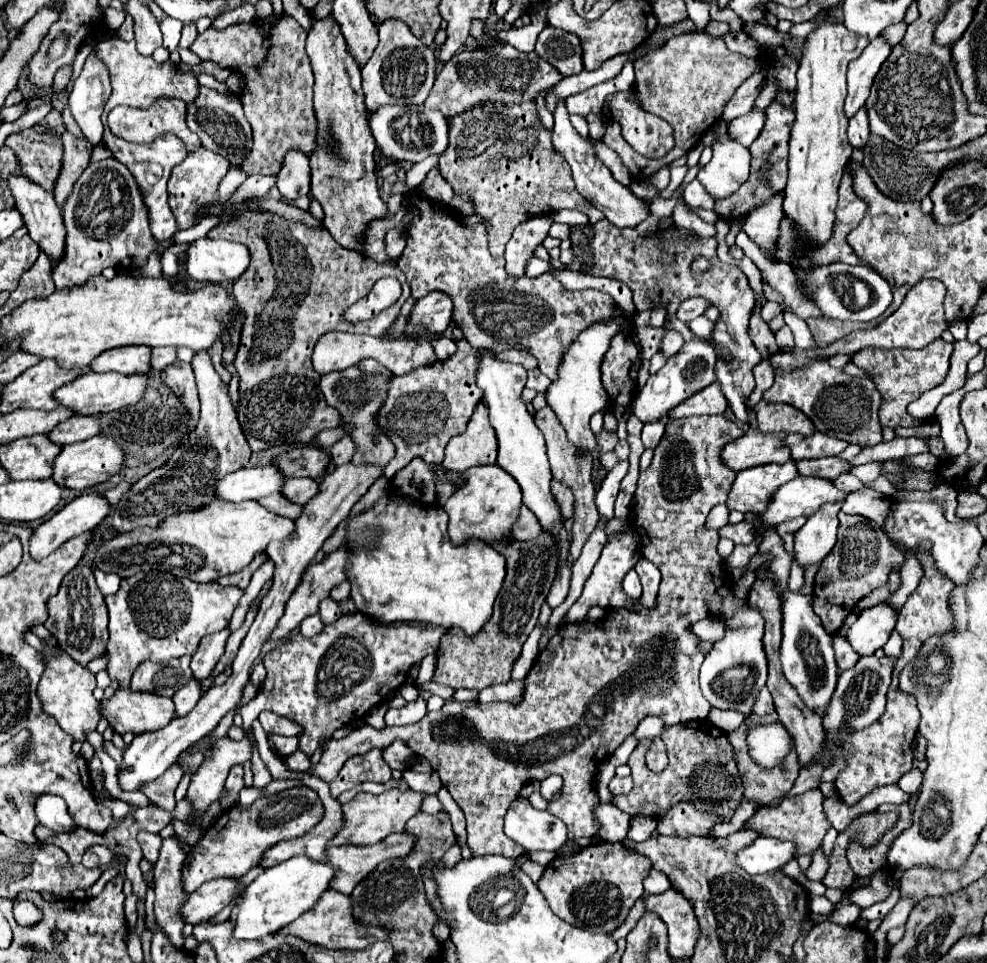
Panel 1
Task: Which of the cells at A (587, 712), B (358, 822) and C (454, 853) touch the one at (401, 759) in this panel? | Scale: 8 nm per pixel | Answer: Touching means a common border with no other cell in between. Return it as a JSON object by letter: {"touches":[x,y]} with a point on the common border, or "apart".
{"A":{"touches":[404,743]},"B":"apart","C":"apart"}

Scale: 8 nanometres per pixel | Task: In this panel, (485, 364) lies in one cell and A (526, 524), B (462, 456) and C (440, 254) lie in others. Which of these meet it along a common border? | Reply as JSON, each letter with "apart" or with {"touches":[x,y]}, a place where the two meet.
{"A":{"touches":[533,514]},"B":{"touches":[493,429]},"C":{"touches":[488,349]}}

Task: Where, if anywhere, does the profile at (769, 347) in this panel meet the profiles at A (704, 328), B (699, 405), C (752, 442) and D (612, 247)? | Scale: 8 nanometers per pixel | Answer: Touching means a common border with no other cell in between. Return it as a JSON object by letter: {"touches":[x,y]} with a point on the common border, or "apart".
{"A":"apart","B":"apart","C":"apart","D":{"touches":[751,338]}}

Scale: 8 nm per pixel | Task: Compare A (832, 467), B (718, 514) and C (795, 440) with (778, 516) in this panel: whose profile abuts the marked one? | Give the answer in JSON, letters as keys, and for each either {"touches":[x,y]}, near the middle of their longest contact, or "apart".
{"A":{"touches":[816,476]},"B":"apart","C":"apart"}

